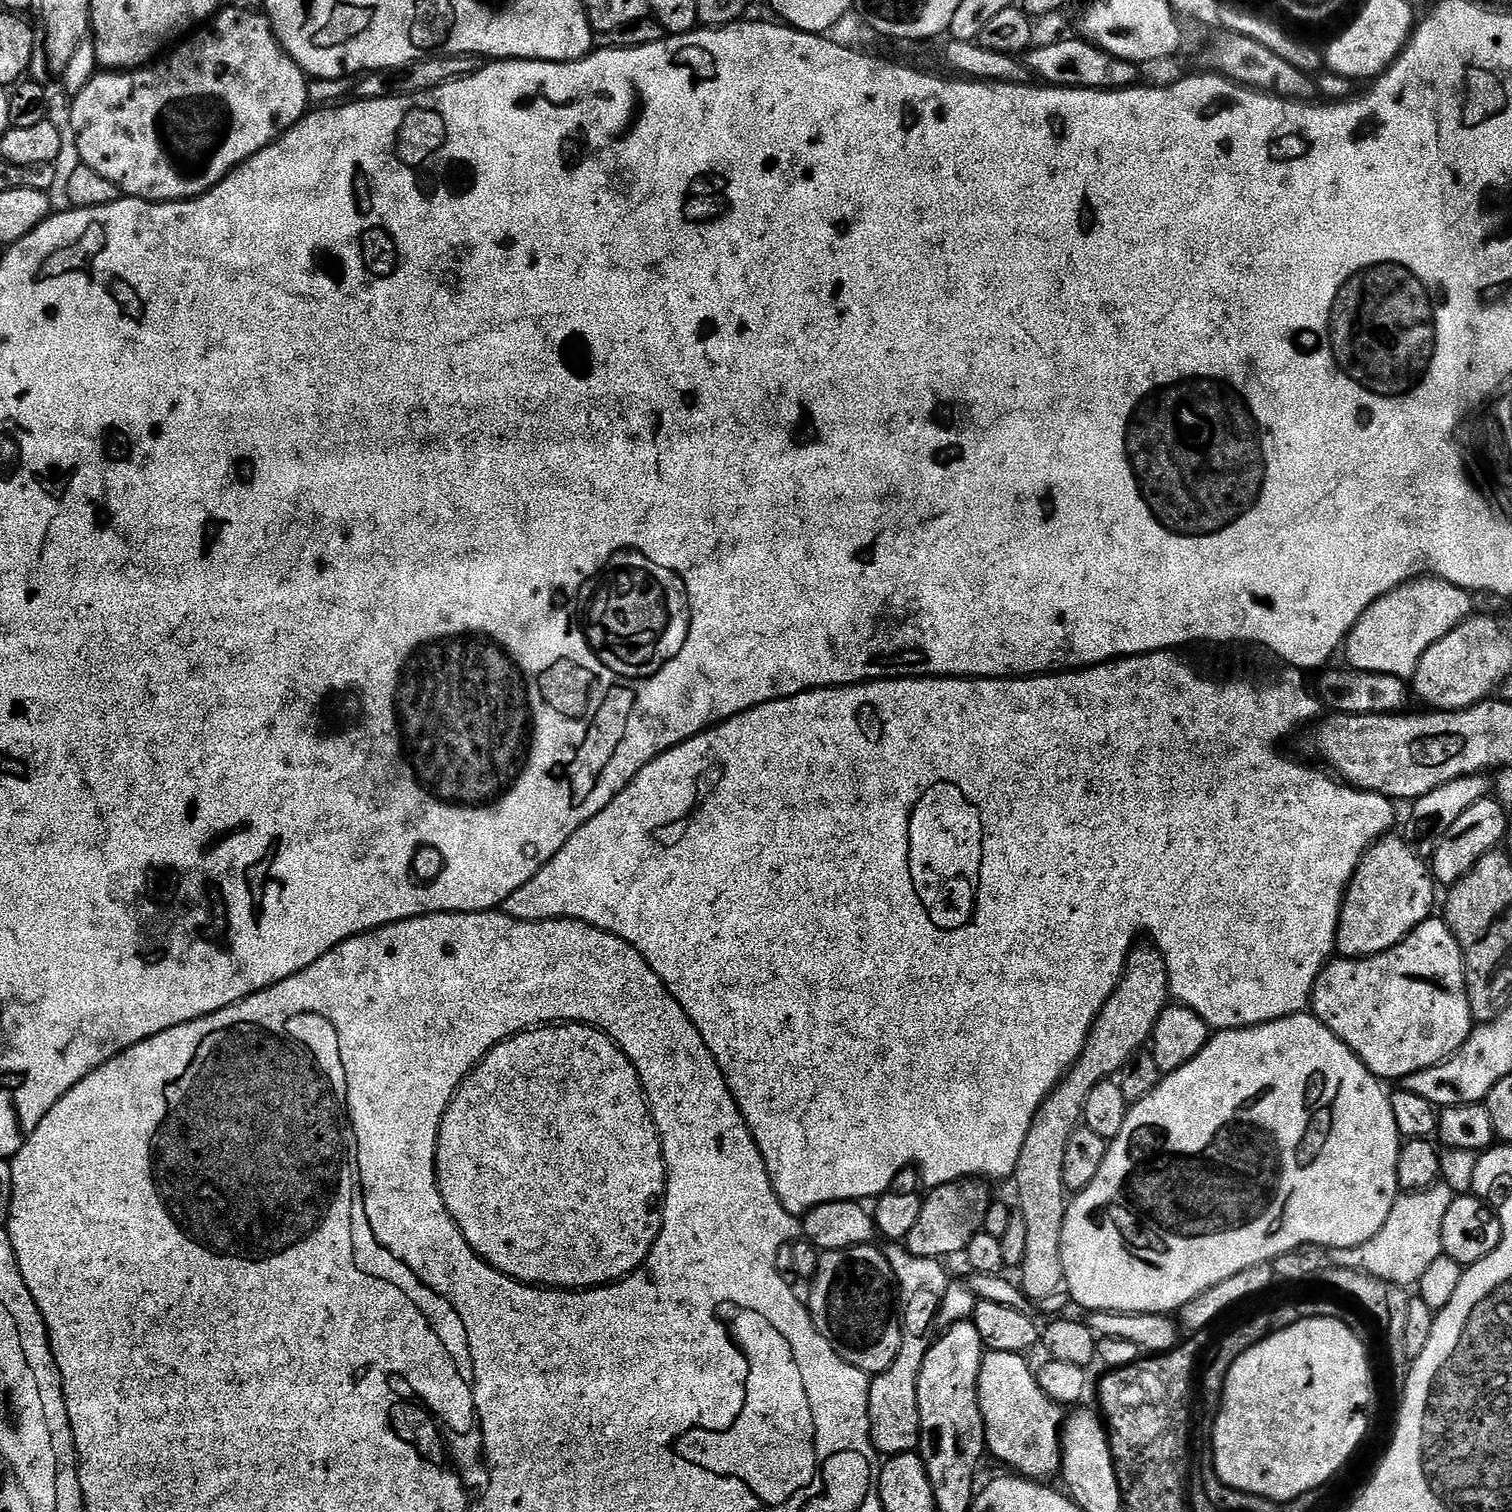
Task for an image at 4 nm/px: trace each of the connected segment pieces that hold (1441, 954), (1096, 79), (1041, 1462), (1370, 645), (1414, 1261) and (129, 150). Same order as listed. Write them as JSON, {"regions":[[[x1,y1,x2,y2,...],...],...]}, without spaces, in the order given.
{"regions":[[[1440,918,1422,921,1402,942,1382,954,1336,958,1325,964,1312,987,1310,1012,1372,1071,1373,1076,1384,1082,1402,1082,1418,1070,1447,1060,1466,1043,1474,1027,1464,977,1464,955,1454,934]],[[1075,38,1076,40,1056,40,1053,44,1040,44,1028,49,1023,53,1022,63,1033,77,1037,76,1037,81,1043,82,1048,86,1057,88,1130,88,1137,83,1136,80,1140,76,1141,69,1137,65,1131,64,1128,60,1119,60,1109,54,1103,52,1100,48,1088,43,1083,38]],[[1019,1352,984,1353,976,1386,980,1413,984,1419,984,1442,987,1451,991,1455,993,1452,1002,1463,1009,1464,1013,1473,1026,1480,1048,1482,1052,1475,1060,1472,1060,1438,1066,1416,1061,1405,1056,1404,1037,1387,1037,1373,1024,1360,1027,1359]],[[1415,577,1376,600,1348,632,1342,657,1353,671,1392,674,1405,680,1417,670,1422,654,1473,613,1473,597,1464,588,1436,577]],[[1438,1182,1422,1192,1403,1193,1397,1197,1394,1206,1382,1230,1375,1238,1368,1239,1352,1248,1331,1248,1328,1250,1328,1262,1331,1267,1360,1269,1384,1283,1395,1287,1408,1288,1417,1285,1431,1262,1440,1255,1442,1221,1454,1193]],[[221,7,207,26,177,43,163,58,143,68,97,71,84,89,75,93,72,104,79,163,98,170,102,178,110,178,128,198,194,200,303,120,310,108,309,77,280,47,267,15,257,12]]]}

